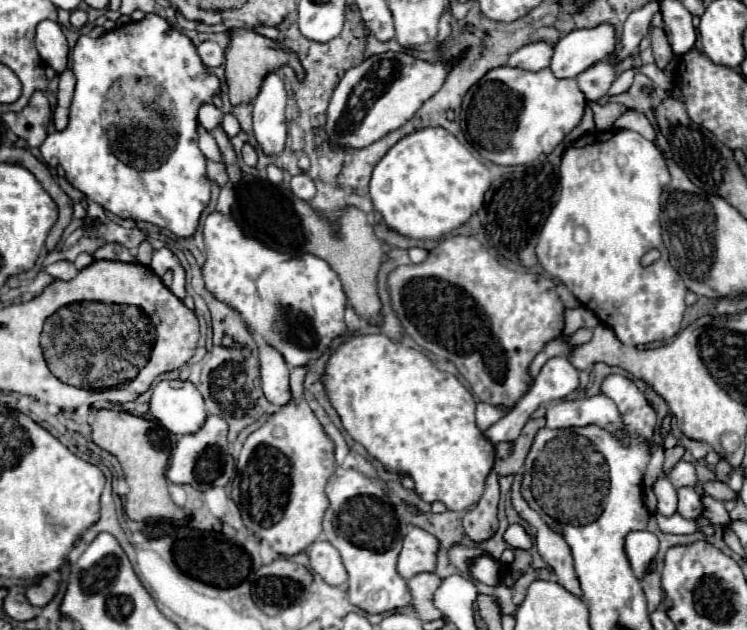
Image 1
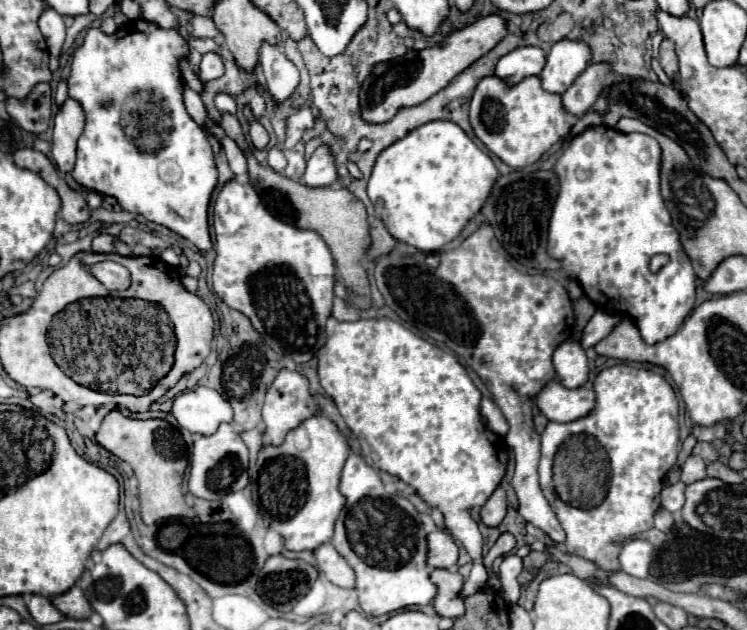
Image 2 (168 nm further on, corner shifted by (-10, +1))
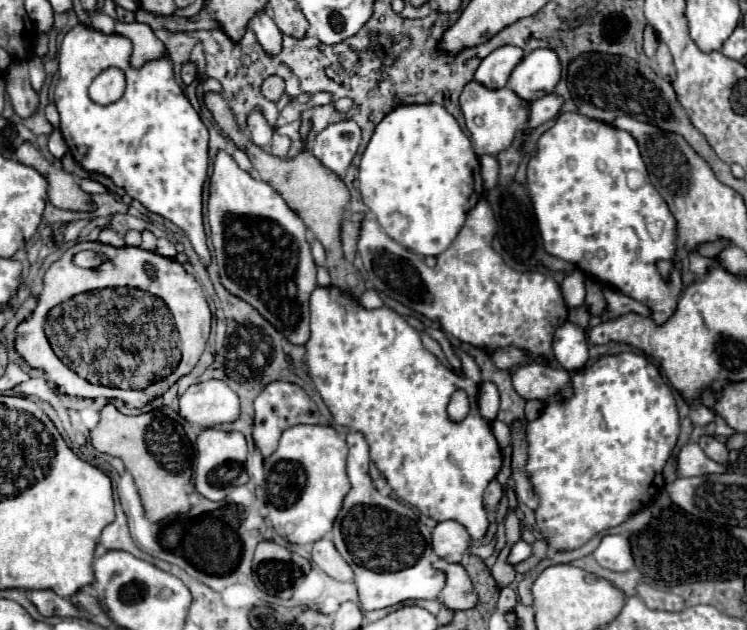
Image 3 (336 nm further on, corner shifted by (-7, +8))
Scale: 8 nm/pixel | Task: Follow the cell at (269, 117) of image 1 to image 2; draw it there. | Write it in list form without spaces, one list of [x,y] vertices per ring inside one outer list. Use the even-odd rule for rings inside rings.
[[[262,44],[260,66],[262,66],[264,76],[266,76],[266,90],[270,92],[274,104],[282,104],[282,102],[290,100],[290,96],[294,94],[294,90],[300,82],[300,72],[286,58],[282,48]]]

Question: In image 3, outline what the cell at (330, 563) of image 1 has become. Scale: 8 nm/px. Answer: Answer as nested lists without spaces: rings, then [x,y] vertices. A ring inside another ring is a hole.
[[[323,537],[317,543],[313,543],[313,563],[337,581],[351,581],[353,579],[353,569],[337,553],[337,549],[329,537]]]

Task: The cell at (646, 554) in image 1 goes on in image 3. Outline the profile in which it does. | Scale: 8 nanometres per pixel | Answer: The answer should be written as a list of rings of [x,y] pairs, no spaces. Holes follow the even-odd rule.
[[[605,535],[599,547],[593,551],[593,557],[603,569],[609,569],[609,571],[633,569],[629,539],[623,535]]]

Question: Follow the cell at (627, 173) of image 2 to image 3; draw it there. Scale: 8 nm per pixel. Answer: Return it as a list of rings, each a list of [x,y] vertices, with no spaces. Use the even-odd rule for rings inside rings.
[[[561,113],[555,119],[555,125],[539,137],[537,153],[529,159],[527,193],[533,203],[543,247],[549,255],[569,261],[583,273],[595,277],[599,283],[641,301],[653,311],[651,317],[657,323],[671,317],[673,309],[677,307],[677,297],[683,289],[683,283],[679,271],[673,271],[671,279],[665,281],[655,269],[655,261],[673,257],[675,221],[669,213],[667,203],[651,185],[637,143],[633,141],[633,137],[629,137],[629,133],[615,129],[609,123],[593,121],[581,113]],[[631,171],[637,171],[645,177],[645,183],[639,189],[631,189],[627,185],[627,175]]]

